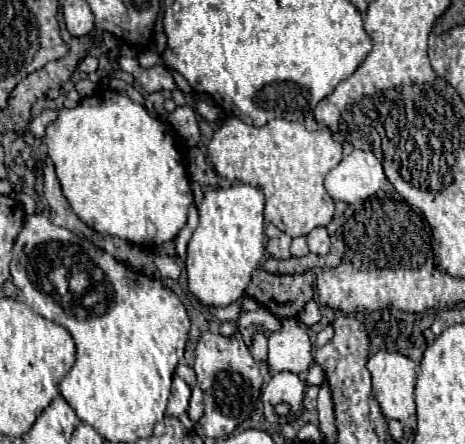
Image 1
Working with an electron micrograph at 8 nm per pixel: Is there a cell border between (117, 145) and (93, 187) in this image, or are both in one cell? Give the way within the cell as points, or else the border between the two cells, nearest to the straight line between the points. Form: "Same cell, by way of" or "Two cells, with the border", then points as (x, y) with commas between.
Same cell, by way of (100, 176)

